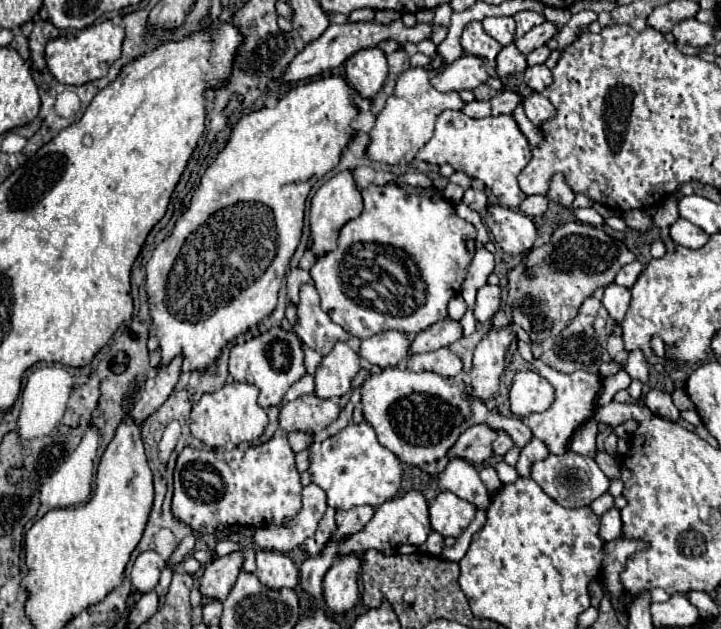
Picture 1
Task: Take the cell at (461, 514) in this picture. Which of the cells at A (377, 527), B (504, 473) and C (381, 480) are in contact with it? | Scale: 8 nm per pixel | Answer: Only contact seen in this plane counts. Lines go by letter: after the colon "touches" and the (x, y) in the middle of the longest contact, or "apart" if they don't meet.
A: touches (428, 518)
B: apart
C: apart

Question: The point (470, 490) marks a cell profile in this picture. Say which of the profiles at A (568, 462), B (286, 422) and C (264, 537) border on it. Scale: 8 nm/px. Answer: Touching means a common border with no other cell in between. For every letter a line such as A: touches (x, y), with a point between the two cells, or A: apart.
A: apart
B: apart
C: apart

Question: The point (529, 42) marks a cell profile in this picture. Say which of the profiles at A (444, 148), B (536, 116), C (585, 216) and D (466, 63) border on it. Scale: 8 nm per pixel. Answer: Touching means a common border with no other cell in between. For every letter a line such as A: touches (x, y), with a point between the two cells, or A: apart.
A: apart
B: apart
C: apart
D: apart

